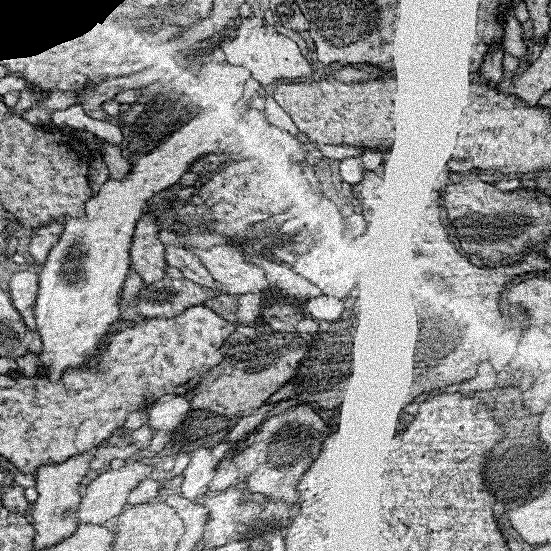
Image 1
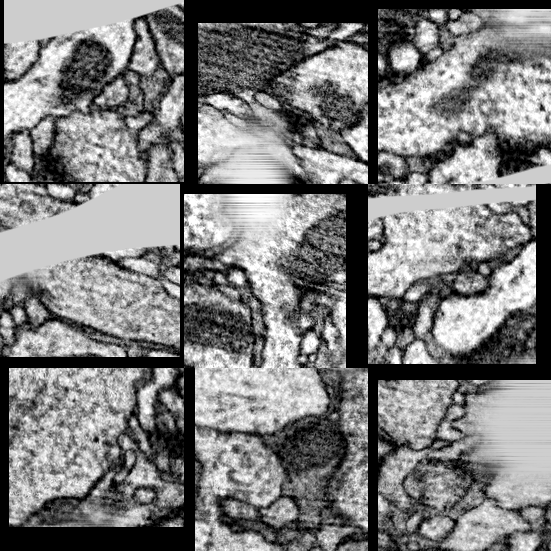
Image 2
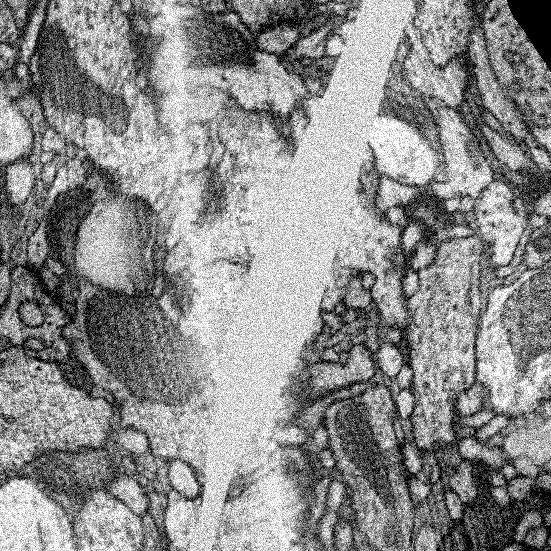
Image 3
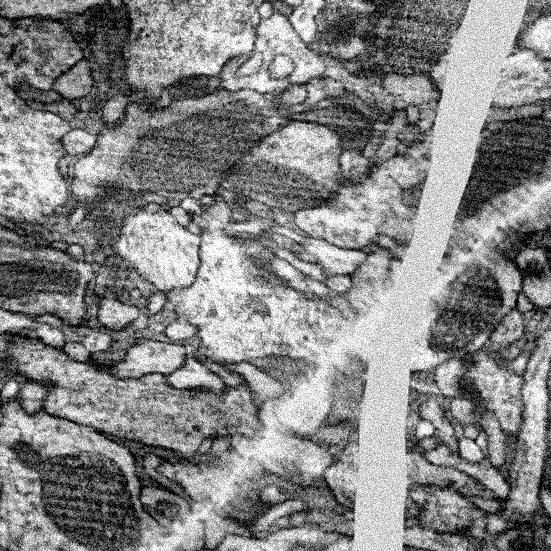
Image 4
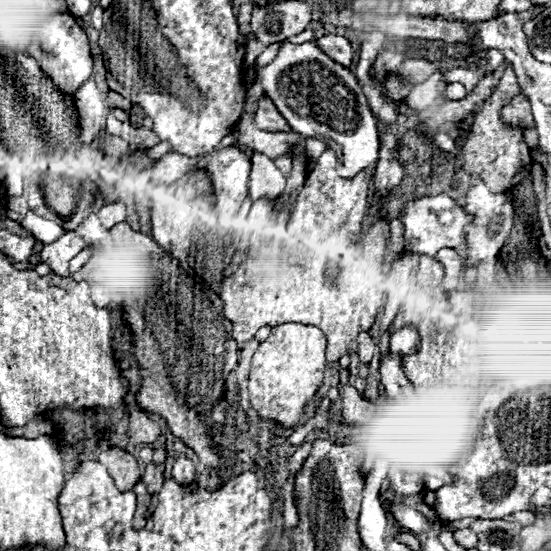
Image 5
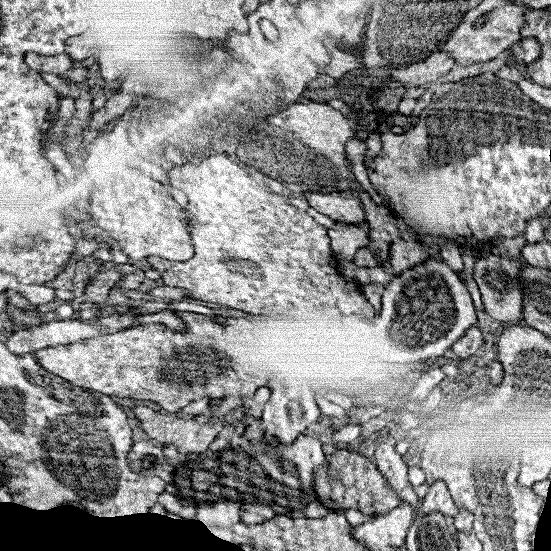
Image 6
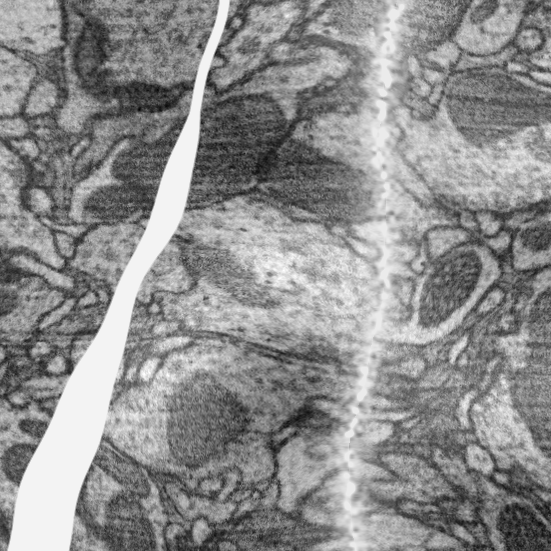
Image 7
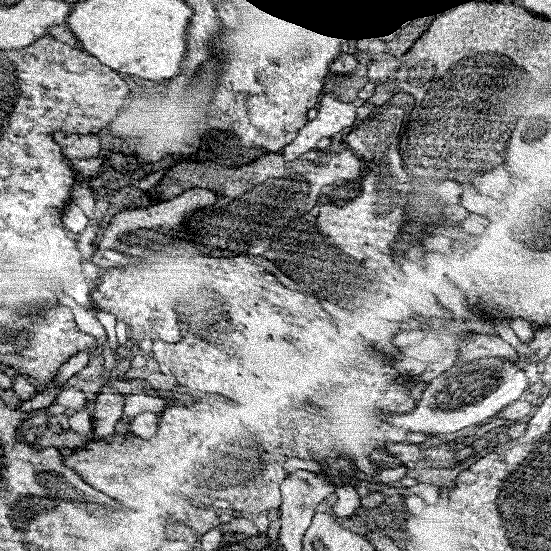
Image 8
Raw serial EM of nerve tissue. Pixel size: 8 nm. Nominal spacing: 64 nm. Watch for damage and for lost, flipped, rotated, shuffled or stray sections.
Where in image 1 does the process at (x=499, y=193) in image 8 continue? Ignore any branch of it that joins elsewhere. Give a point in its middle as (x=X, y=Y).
(x=147, y=490)

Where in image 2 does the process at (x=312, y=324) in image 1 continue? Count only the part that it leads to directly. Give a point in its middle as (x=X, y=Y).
(x=269, y=102)

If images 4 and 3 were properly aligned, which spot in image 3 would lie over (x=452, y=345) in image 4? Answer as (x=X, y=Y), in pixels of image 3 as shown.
(x=244, y=43)

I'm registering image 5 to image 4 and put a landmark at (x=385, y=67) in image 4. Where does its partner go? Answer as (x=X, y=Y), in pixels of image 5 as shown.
(x=65, y=147)

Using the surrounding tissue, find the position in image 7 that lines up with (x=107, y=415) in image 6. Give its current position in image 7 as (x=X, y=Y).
(x=147, y=491)

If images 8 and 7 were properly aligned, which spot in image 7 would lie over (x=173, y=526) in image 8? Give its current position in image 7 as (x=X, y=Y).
(x=172, y=513)

